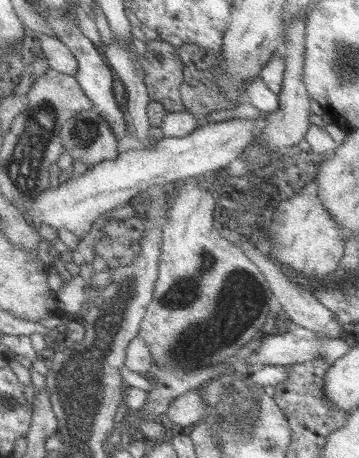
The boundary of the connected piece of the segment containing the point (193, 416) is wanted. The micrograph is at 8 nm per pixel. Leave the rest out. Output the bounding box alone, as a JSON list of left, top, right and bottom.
[163,389,205,430]

